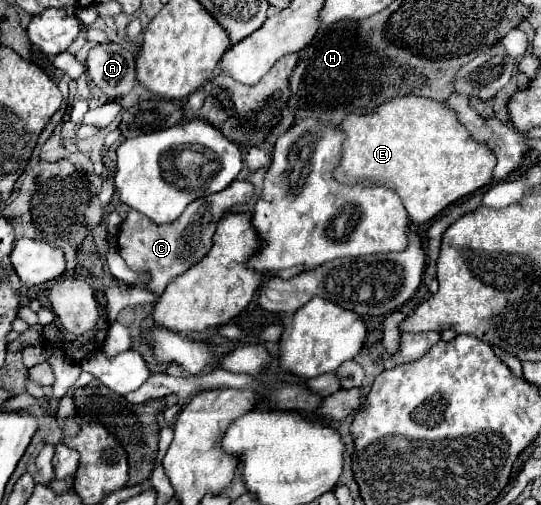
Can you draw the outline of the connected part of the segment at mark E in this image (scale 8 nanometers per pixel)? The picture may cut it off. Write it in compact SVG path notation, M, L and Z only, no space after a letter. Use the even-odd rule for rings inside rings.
M417 95L395 97L391 101L385 101L373 113L349 115L341 123L341 129L347 133L347 139L343 145L343 159L335 169L333 177L345 185L363 183L393 187L401 197L403 207L407 209L407 215L413 225L423 225L435 219L445 207L449 207L461 197L479 191L493 179L493 167L497 163L493 151L485 143L477 143L469 135L465 125L457 121L455 111L445 101L435 101Z

